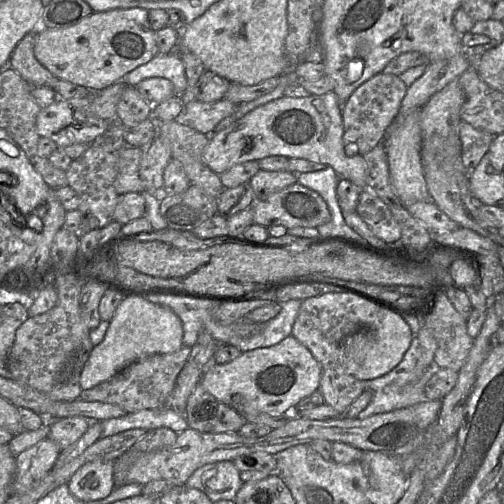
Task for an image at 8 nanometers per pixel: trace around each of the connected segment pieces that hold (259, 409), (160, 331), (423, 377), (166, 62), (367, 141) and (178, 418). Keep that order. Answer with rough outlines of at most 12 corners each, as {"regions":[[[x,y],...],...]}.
{"regions":[[[293,335],[208,366],[201,385],[244,415],[279,416],[318,390]],[[130,293],[81,376],[89,390],[131,363],[183,346],[183,326]],[[413,338],[393,370],[366,381],[366,419],[425,402],[433,364],[422,370]],[[175,51],[158,53],[120,81],[135,87],[162,77],[175,95],[187,87],[185,66]],[[380,72],[341,110],[345,152],[381,143],[408,87]],[[158,407],[103,420],[101,438],[130,429],[189,428],[184,415]]]}

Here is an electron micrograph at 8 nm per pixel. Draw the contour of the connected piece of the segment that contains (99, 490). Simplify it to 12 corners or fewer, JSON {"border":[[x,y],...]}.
{"border":[[113,461],[84,464],[68,482],[92,501],[114,489]]}

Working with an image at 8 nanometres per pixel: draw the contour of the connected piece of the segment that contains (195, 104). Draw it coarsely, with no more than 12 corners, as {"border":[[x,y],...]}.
{"border":[[226,99],[184,104],[180,120],[211,135],[237,104]]}

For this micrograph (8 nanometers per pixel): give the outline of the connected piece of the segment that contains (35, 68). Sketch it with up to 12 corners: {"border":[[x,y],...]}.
{"border":[[36,31],[27,33],[10,57],[31,86],[54,88],[56,78],[34,55]]}

